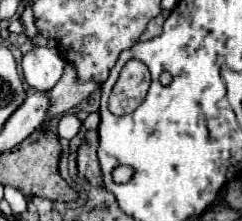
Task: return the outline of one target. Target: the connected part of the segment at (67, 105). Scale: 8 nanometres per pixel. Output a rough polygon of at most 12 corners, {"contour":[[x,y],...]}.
{"contour":[[65,65],[59,83],[47,91],[49,111],[53,117],[75,109],[99,85],[79,83],[73,65]]}

